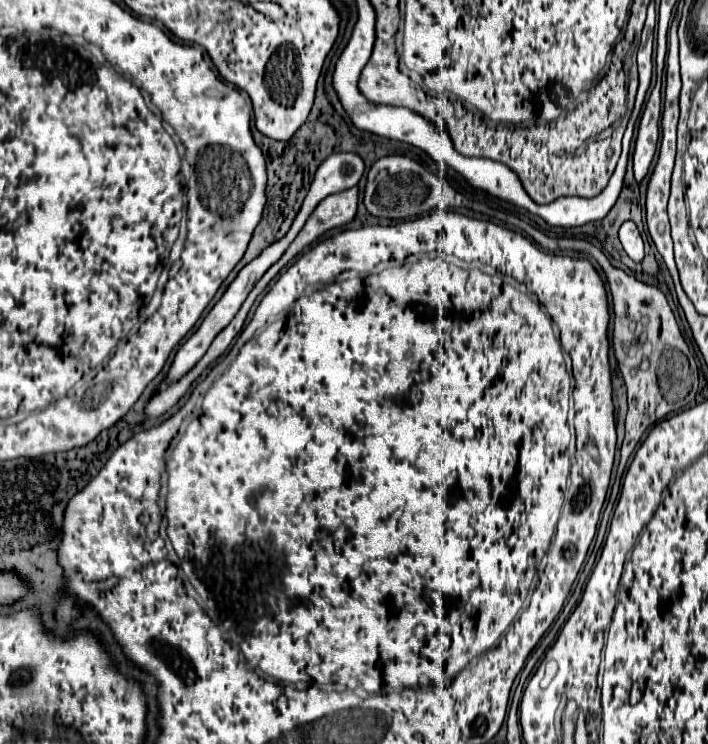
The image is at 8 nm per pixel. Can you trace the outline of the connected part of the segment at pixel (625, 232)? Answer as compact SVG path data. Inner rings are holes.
M625 221L619 229L619 241L625 249L625 253L633 259L633 261L641 261L643 259L643 239L637 231L637 225L633 221Z

